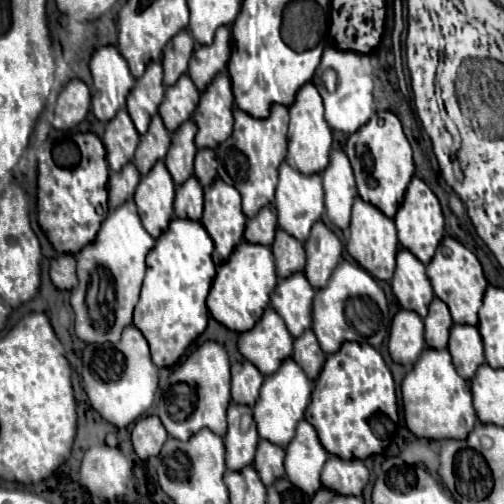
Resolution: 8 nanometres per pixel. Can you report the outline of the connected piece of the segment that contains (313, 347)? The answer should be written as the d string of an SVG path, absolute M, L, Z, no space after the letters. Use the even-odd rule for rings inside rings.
M305 330L301 336L295 338L295 352L291 358L303 368L303 372L307 372L307 378L315 380L319 376L325 354L319 348L319 342L315 340L315 334L311 330Z

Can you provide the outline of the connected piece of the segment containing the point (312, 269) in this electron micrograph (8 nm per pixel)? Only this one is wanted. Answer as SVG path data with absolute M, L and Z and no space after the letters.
M319 220L311 228L311 234L305 242L305 252L307 252L307 264L305 264L307 280L313 288L323 288L335 264L339 264L341 260L343 244L337 238L337 234Z

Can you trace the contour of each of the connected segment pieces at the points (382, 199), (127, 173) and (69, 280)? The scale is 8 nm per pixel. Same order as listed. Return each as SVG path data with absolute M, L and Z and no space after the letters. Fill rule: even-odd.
M377 112L359 132L353 132L347 140L345 152L351 160L359 196L379 208L385 216L393 218L403 202L407 184L413 176L413 156L411 144L407 142L401 122L393 112Z
M127 162L119 172L109 174L109 208L117 208L119 204L133 198L135 188L139 184L141 174L137 172L133 162Z
M61 254L51 260L49 276L55 288L59 290L71 290L75 288L75 256L73 254Z

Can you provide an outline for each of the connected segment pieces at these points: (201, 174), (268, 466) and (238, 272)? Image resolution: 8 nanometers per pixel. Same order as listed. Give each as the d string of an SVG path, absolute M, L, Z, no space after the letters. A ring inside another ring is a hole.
M209 148L197 150L193 174L197 176L197 180L199 180L203 186L211 186L211 182L213 182L215 176L217 176L217 172L215 172L215 154L213 154L213 150L209 150Z
M259 440L253 468L259 472L261 480L265 486L271 486L275 480L279 480L283 472L283 448L269 442L269 440Z
M239 242L231 256L217 268L207 308L211 316L227 326L233 332L247 332L247 328L255 326L255 320L263 314L263 308L269 306L269 296L277 284L275 260L269 246L263 244L247 244Z

